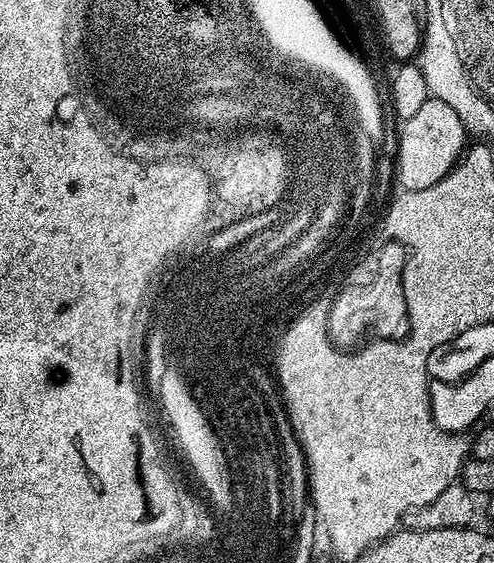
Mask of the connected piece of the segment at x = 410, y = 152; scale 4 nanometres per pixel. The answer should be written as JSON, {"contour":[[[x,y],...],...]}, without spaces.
{"contour":[[[433,97],[426,99],[424,105],[420,105],[420,110],[404,120],[401,126],[396,183],[402,191],[428,189],[428,185],[436,185],[440,177],[447,175],[456,166],[468,143],[468,132],[460,117],[456,117],[456,109]]]}

